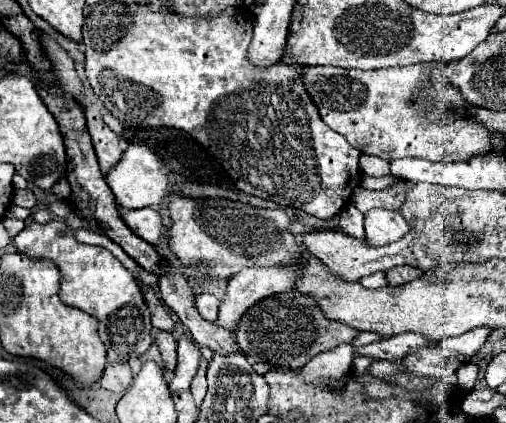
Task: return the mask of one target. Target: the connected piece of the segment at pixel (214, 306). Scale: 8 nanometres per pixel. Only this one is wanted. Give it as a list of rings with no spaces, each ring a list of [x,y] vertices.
[[[198,294],[196,296],[196,308],[206,320],[216,322],[218,320],[218,310],[220,310],[220,298],[216,298],[212,294]]]

